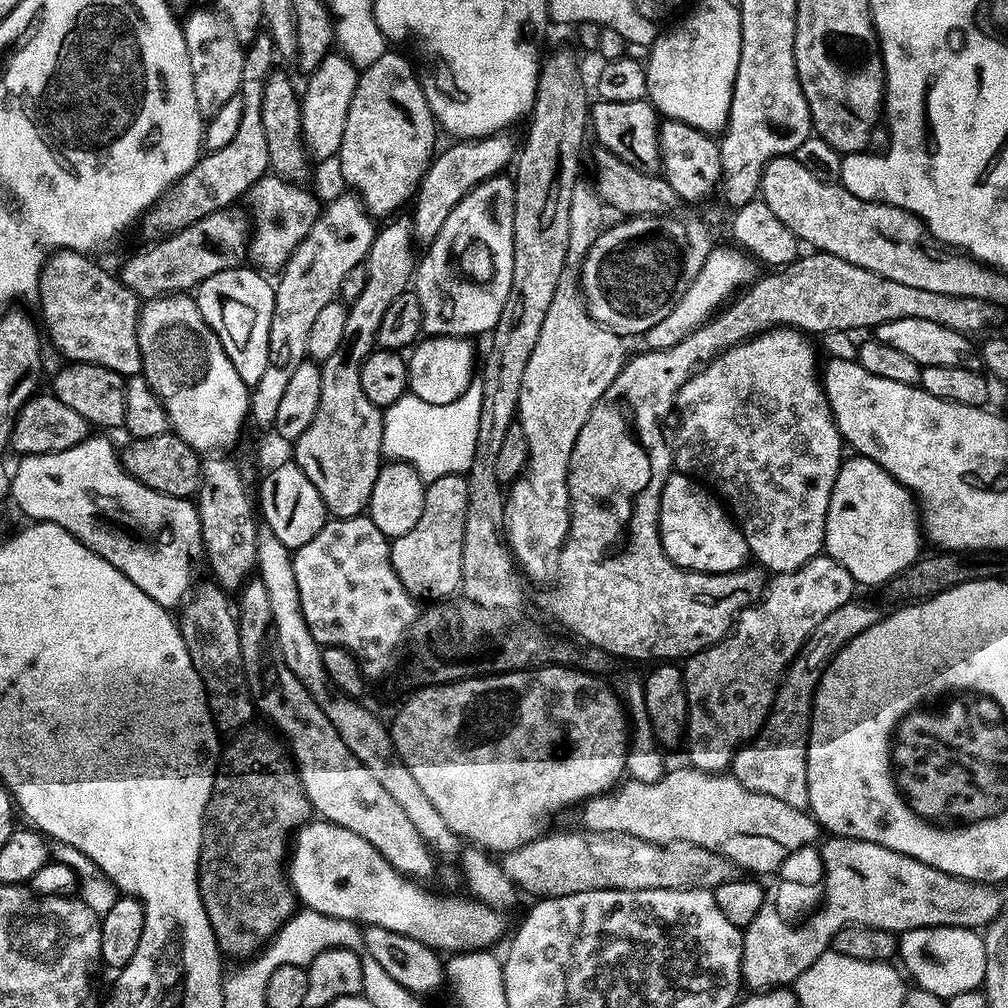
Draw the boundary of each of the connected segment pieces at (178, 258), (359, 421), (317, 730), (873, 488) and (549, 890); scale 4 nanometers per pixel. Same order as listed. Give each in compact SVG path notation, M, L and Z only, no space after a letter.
M240 206L223 208L173 236L155 241L145 252L136 252L118 272L118 278L141 301L147 302L157 296L184 294L195 290L206 278L222 274L222 270L241 267L249 255L250 216Z
M392 218L387 221L385 226L377 227L376 237L374 242L370 242L370 250L367 258L364 259L363 265L366 270L366 286L362 289L362 294L358 294L356 301L347 305L348 317L346 318L346 334L342 334L342 346L338 346L338 350L334 350L334 354L330 354L330 358L326 358L322 362L320 373L322 374L322 394L318 402L318 410L314 414L314 422L310 422L310 426L306 426L306 434L299 436L294 441L294 448L296 448L296 456L294 456L294 463L302 470L302 474L306 474L306 478L310 478L310 482L314 482L314 490L318 490L318 494L322 494L322 502L328 507L328 515L332 518L350 518L351 516L361 515L367 509L370 502L370 490L374 490L374 478L378 478L382 467L382 449L380 443L382 442L382 430L384 429L384 414L381 409L374 406L374 402L370 402L370 398L366 398L366 394L362 390L362 362L367 356L376 348L376 335L378 334L378 325L382 322L382 314L386 314L386 306L390 306L390 302L394 302L394 298L398 298L398 294L409 291L410 285L414 280L414 273L418 263L418 252L414 247L412 239L412 221L404 218L404 220L396 220L400 218Z
M249 578L245 580L244 587L239 589L238 596L240 601L238 599L235 601L234 611L236 626L240 629L242 662L252 703L255 711L259 715L261 712L269 720L267 723L282 737L300 776L302 790L312 803L313 813L317 817L329 820L331 824L337 824L346 830L354 830L354 834L358 834L358 838L366 838L366 842L370 842L370 846L374 846L374 850L378 850L378 854L382 854L382 858L386 858L386 862L396 872L401 872L410 880L424 882L427 876L432 876L436 872L437 861L434 859L432 849L428 847L422 834L414 830L414 822L410 822L410 817L402 810L402 806L398 806L398 802L390 798L389 792L378 783L374 774L370 774L370 770L366 770L366 766L362 766L362 762L358 762L358 758L350 754L346 742L338 738L338 730L334 730L330 718L326 718L319 702L310 695L306 686L302 686L302 682L298 682L298 678L294 678L294 674L290 674L290 666L286 666L278 650L276 633L272 631L270 597L266 594L266 586L262 586L259 578Z
M857 454L843 461L826 510L826 555L846 566L857 585L883 586L920 559L920 540L922 544L918 504L908 488L870 458Z
M552 830L518 850L503 853L502 867L504 873L510 878L510 882L516 885L521 893L529 892L532 898L547 898L549 896L565 896L566 894L582 894L586 890L666 890L667 888L706 888L714 890L718 886L722 886L722 882L730 882L731 880L737 879L738 876L736 865L730 863L725 856L718 856L705 848L694 846L693 844L654 844L640 838L630 838L628 834L602 834L601 832L575 831L555 832L555 830Z

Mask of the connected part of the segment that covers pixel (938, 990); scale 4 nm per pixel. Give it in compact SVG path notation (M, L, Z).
M915 928L898 936L898 960L911 983L930 994L947 998L975 992L983 985L986 974L984 937L974 928Z

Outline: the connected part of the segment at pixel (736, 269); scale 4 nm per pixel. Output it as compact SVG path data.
M714 246L710 250L706 262L702 262L702 270L698 270L696 280L690 282L690 286L682 294L682 298L676 303L674 310L670 314L666 314L666 318L662 318L662 322L658 322L658 326L650 326L650 330L643 333L642 340L648 343L645 345L649 349L669 348L682 342L684 336L689 336L693 330L701 328L707 320L716 315L721 305L731 301L741 289L757 279L757 263L747 255L742 256L738 252L739 249L733 249Z

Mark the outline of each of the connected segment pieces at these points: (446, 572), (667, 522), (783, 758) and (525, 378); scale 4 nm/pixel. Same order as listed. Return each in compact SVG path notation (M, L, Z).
M463 475L443 476L431 481L424 489L424 505L422 518L418 518L414 530L395 537L391 541L390 562L394 566L394 574L411 592L413 597L432 595L436 600L444 600L447 596L456 596L460 591L462 578L462 538L466 530L466 502L468 501L468 482Z
M673 471L660 495L660 541L666 554L687 572L733 572L749 563L746 538L725 505L703 483Z
M849 602L834 610L834 614L822 621L822 626L814 630L803 650L792 659L792 665L784 673L784 679L776 691L776 700L762 731L751 742L740 747L731 762L731 775L742 782L742 786L758 794L770 794L770 798L778 798L778 802L786 802L786 806L808 808L808 729L812 723L812 699L816 696L816 688L833 656L849 640L862 634L862 630L870 630L878 619L874 605L856 603Z
M578 182L574 186L574 194L570 194L570 246L566 267L562 270L558 290L554 290L554 298L550 298L550 310L546 310L538 342L530 353L530 362L526 362L526 370L522 373L522 390L518 394L516 411L518 426L524 431L528 443L528 465L512 481L504 498L504 539L508 541L515 563L522 569L523 575L525 572L532 580L540 580L555 569L556 561L560 559L560 549L568 538L568 527L572 521L572 506L568 499L568 466L578 430L582 430L586 418L590 418L590 410L594 410L598 398L606 394L606 386L618 378L626 363L625 341L588 313L578 283L580 263L606 227L604 212L606 205L595 187L591 183Z

